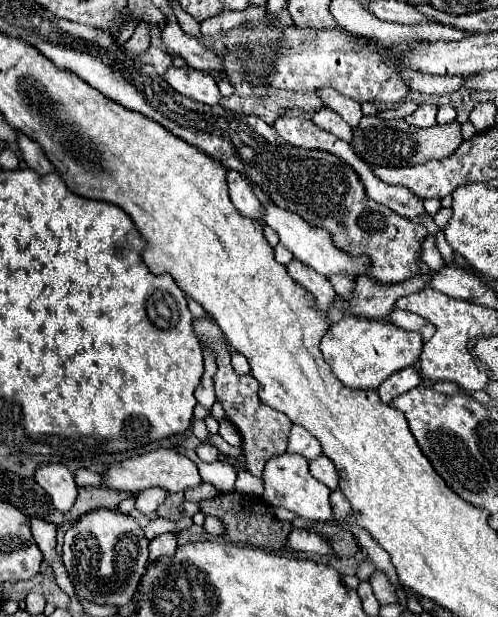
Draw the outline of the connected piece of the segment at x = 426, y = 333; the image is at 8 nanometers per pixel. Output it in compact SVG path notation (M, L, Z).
M395 309L393 313L389 313L387 321L389 321L391 325L399 327L399 329L405 329L405 331L417 331L417 333L421 333L423 341L429 341L429 339L435 335L435 327L433 327L427 319L423 319L423 317L415 315L415 313L409 313L409 311Z

